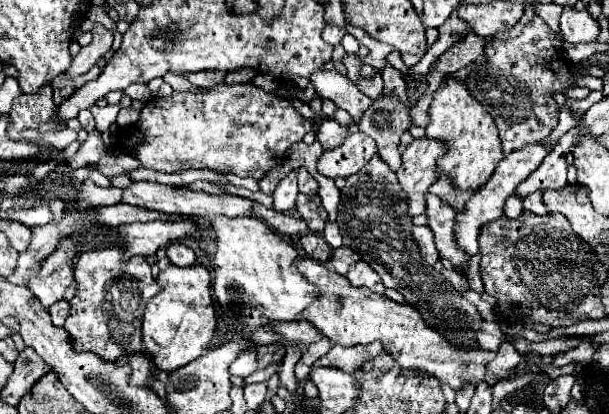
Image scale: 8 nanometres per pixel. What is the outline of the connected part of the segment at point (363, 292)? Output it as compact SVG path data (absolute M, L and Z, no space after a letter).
M299 259L297 267L313 285L317 285L323 295L313 301L313 305L305 311L305 319L311 321L317 331L331 339L341 347L367 345L373 341L381 341L383 347L397 359L397 363L405 369L425 369L433 373L441 383L451 385L451 389L461 389L467 383L487 383L493 387L501 377L487 373L487 363L495 359L495 353L485 351L481 347L463 349L449 343L441 333L429 327L419 311L407 303L395 303L385 295L377 295L367 287L353 287L346 276L329 271L325 265L313 259Z

